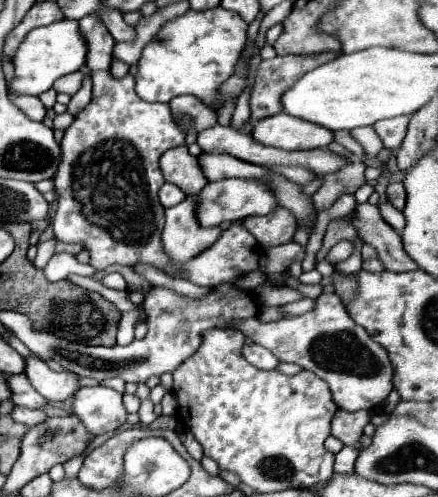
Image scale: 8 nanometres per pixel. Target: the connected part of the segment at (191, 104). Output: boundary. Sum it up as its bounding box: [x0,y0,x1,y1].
[169,95,217,133]

